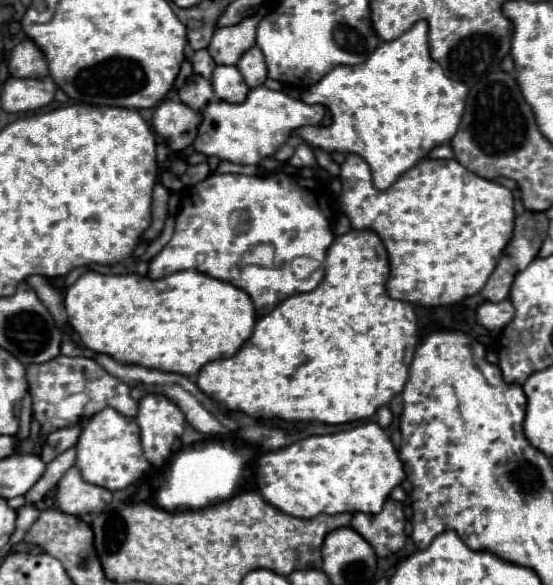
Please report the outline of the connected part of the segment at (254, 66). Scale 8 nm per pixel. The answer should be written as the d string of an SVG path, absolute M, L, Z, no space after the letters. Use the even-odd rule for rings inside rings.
M253 46L251 50L247 50L241 60L237 62L237 68L239 72L243 74L245 82L249 88L257 88L257 86L263 86L263 82L267 80L267 64L265 64L265 56L263 52Z

